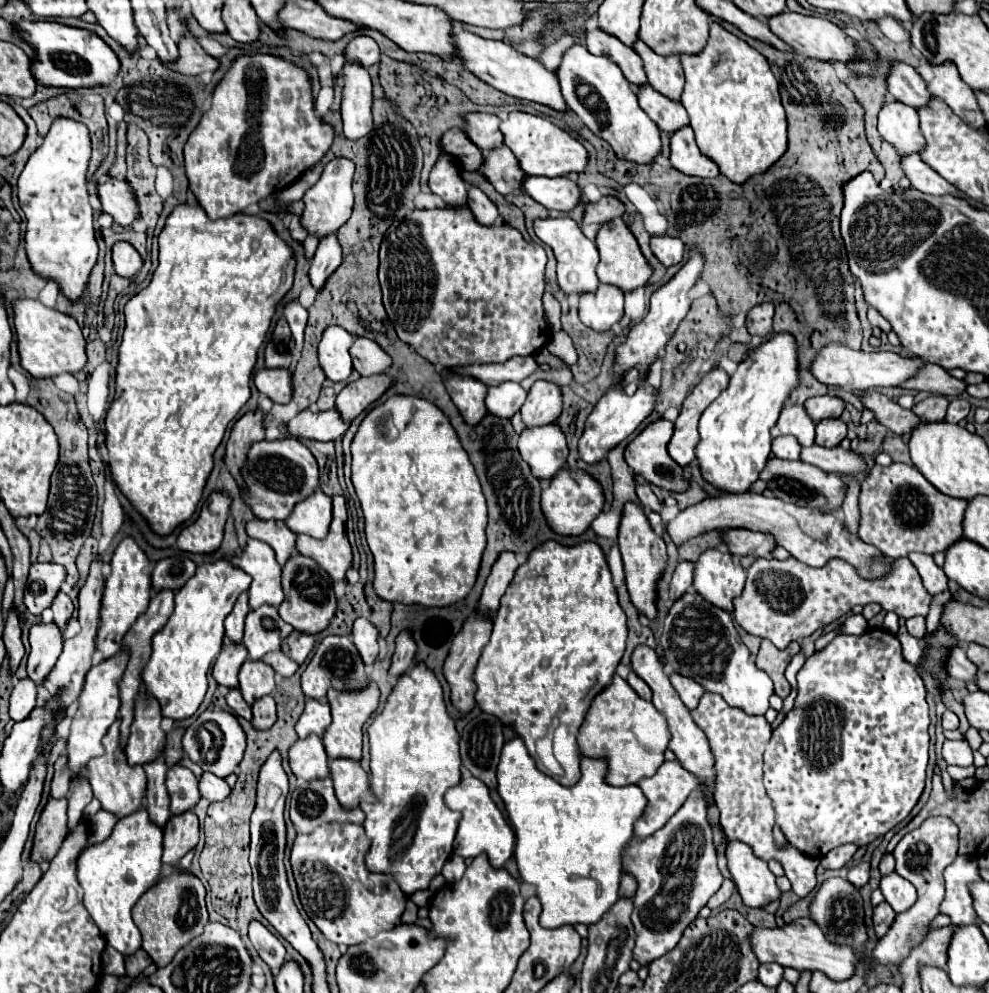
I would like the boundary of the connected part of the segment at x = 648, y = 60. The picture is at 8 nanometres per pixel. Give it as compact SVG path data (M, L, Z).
M640 39L634 43L634 51L644 61L648 83L654 89L658 89L662 95L680 101L680 93L684 87L684 73L680 59L676 55L658 55Z

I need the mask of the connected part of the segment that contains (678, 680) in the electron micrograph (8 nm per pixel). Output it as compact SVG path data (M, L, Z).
M672 673L672 675L670 675L670 681L672 681L674 689L678 691L680 699L684 701L684 705L686 705L688 709L696 709L700 697L704 695L702 685L698 685L694 679L682 677L682 675L678 675L678 673Z

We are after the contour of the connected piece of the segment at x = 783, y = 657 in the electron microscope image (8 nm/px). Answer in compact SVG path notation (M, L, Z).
M762 639L762 647L758 651L758 657L756 657L756 665L760 669L764 669L772 681L774 681L774 691L786 699L790 695L790 683L786 681L784 677L784 671L790 663L790 659L800 651L800 643L792 641L786 649L776 649L774 643L770 643L768 639Z

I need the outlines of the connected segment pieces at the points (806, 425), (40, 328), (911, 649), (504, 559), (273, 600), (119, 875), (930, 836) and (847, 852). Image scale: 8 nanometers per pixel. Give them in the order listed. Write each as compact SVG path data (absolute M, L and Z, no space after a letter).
M802 405L784 407L778 423L772 429L772 437L778 435L794 435L802 447L814 445L814 421L808 417Z
M34 299L14 303L14 325L18 333L20 363L32 377L56 377L60 373L78 373L86 367L86 339L74 317L50 309Z
M900 623L900 629L898 629L896 637L898 637L900 643L902 643L904 659L906 659L908 663L912 663L912 665L918 665L918 657L922 655L922 653L918 653L918 651L922 651L920 639L918 639L918 637L912 637L912 635L908 633L908 629L904 627L904 623Z
M502 551L502 553L498 555L498 559L496 559L496 563L492 565L492 571L490 571L488 579L486 579L482 597L480 597L482 611L490 609L490 611L494 613L494 611L498 609L500 597L504 595L506 587L510 585L516 567L518 567L518 561L516 561L516 555L514 555L512 551Z
M248 539L248 545L240 557L234 557L234 563L252 577L252 585L248 589L252 609L258 609L260 605L278 607L284 601L282 569L276 563L270 545L258 539Z
M140 807L138 811L118 819L108 839L88 845L78 857L76 875L84 889L84 907L98 925L106 943L118 949L122 955L132 955L142 943L140 931L134 925L130 911L138 897L158 881L160 869L162 827L150 819L146 807Z
M928 817L918 829L910 831L898 841L894 849L896 871L916 887L918 899L908 911L898 913L888 933L876 941L872 957L878 965L900 965L910 955L910 951L926 939L926 935L930 933L932 919L940 913L940 903L944 897L942 871L946 865L950 865L950 861L954 861L956 855L958 855L958 827L948 817Z
M854 843L840 845L840 847L832 849L826 857L822 857L820 865L822 865L824 869L840 869L840 867L844 867L846 861L852 859L852 855L854 855L856 851L858 851L858 845L854 845Z

